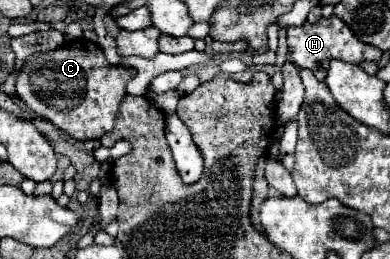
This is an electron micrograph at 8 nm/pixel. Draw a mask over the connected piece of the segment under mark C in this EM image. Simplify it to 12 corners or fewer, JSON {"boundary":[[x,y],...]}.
{"boundary":[[80,39],[30,55],[16,93],[72,139],[100,139],[126,67]]}

